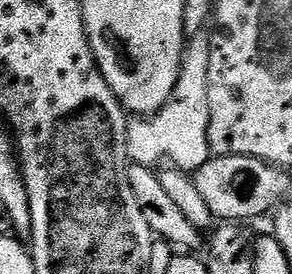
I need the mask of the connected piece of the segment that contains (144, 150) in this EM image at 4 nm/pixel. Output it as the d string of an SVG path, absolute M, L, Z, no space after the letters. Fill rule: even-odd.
M187 54L172 99L154 116L136 117L129 120L128 154L132 163L154 167L157 162L167 159L170 165L193 174L211 159L210 103L207 87L210 64L211 58L205 54L201 56L197 69L193 69L193 56Z

